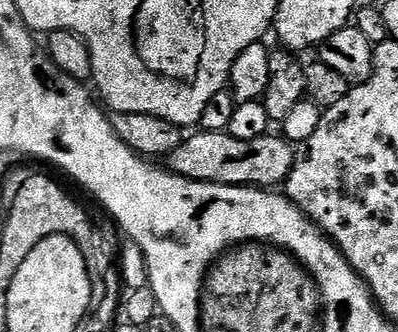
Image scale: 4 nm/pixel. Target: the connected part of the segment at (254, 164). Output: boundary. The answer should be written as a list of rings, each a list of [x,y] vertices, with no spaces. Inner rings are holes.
[[[195,131],[184,140],[177,151],[173,151],[169,158],[169,168],[172,173],[188,177],[194,181],[208,181],[209,183],[221,183],[222,185],[250,185],[252,187],[279,187],[286,182],[287,176],[293,171],[295,163],[296,146],[282,135],[268,135],[257,139],[233,139],[229,132],[209,133]]]

